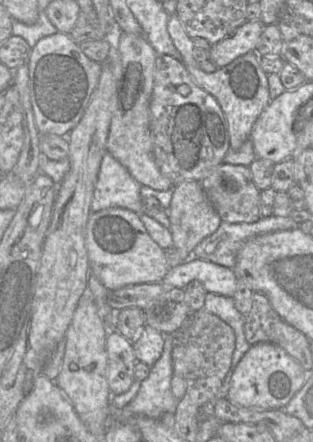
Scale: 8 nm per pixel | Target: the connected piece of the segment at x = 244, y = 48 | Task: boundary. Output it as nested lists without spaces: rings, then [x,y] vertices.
[[[246,21],[232,35],[211,46],[210,60],[219,68],[248,52],[256,51],[264,28],[260,21]]]

